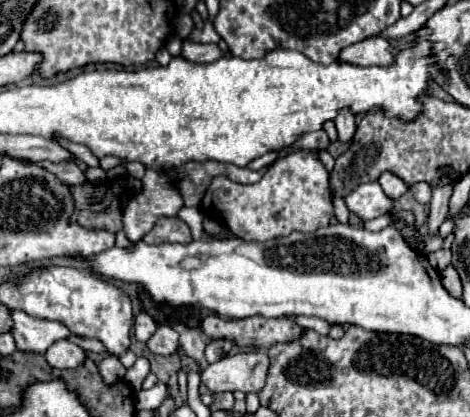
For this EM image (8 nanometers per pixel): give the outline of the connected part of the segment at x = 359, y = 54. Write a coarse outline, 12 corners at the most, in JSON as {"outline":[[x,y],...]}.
{"outline":[[383,37],[349,45],[339,55],[355,65],[391,65],[395,51]]}

